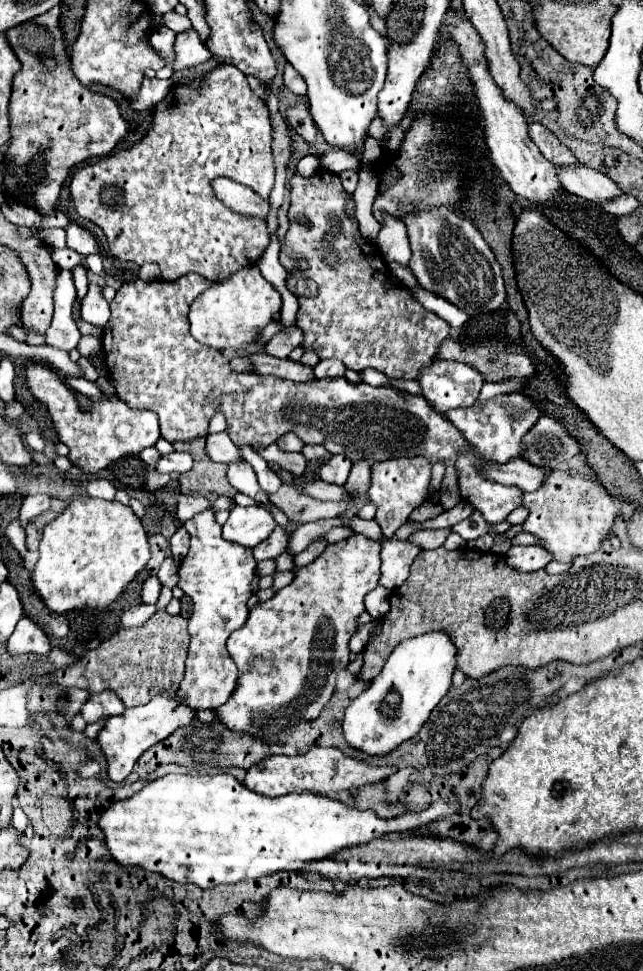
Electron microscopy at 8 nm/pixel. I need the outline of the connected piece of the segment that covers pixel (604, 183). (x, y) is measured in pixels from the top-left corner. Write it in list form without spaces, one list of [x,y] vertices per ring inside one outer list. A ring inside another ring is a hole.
[[[555,165],[559,183],[573,195],[589,201],[605,201],[623,195],[623,191],[605,175],[583,165]]]

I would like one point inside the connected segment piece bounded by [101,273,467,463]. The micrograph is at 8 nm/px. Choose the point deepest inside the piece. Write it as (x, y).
(155, 364)

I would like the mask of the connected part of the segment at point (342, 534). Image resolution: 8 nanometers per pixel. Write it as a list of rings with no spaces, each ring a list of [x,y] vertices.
[[[333,527],[333,529],[329,529],[327,533],[323,533],[323,541],[325,541],[325,545],[333,545],[333,543],[337,543],[337,541],[341,541],[341,539],[345,539],[345,537],[349,537],[349,529],[343,529],[343,527]]]

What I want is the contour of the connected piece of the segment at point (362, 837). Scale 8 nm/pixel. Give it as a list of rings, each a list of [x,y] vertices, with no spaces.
[[[229,773],[205,777],[165,775],[133,797],[113,803],[101,815],[99,827],[105,831],[109,853],[119,865],[139,865],[177,883],[193,883],[207,889],[289,869],[309,869],[319,877],[341,881],[381,877],[383,873],[367,873],[367,863],[347,867],[347,863],[339,863],[333,857],[361,843],[425,827],[441,817],[459,813],[459,809],[459,795],[451,791],[449,797],[433,801],[423,811],[409,809],[397,817],[383,819],[373,809],[359,811],[339,799],[311,791],[265,797]]]

